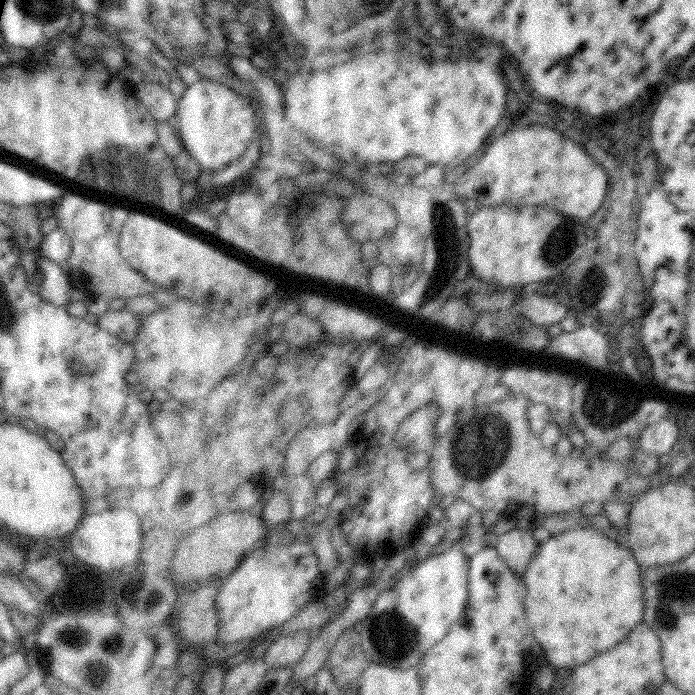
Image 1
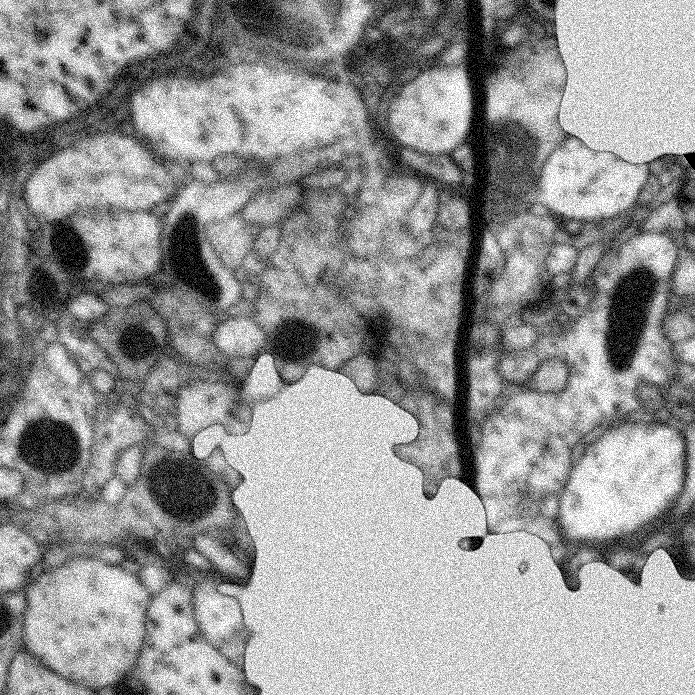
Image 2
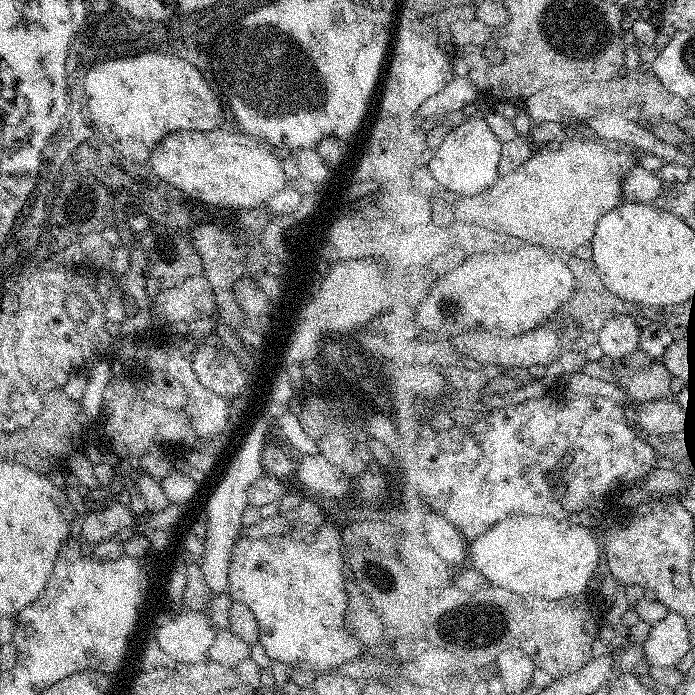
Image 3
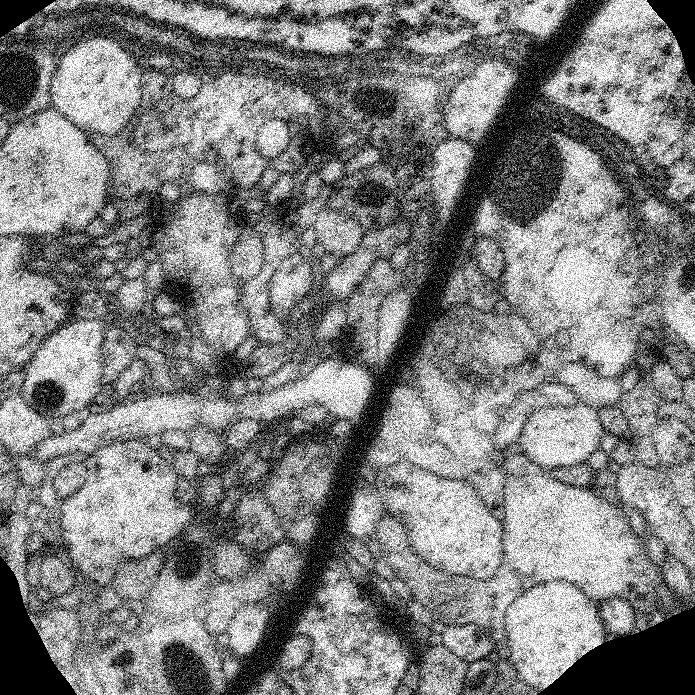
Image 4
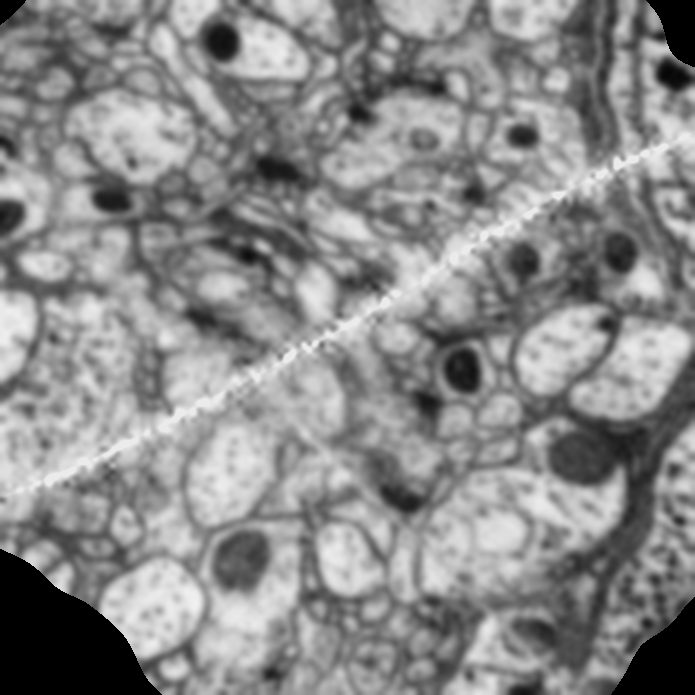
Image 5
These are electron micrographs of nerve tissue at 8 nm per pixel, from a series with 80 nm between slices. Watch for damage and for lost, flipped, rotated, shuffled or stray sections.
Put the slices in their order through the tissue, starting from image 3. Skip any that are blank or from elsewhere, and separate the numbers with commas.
3, 4, 5, 1, 2

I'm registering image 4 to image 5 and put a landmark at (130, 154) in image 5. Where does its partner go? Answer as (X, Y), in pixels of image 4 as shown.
(144, 518)

